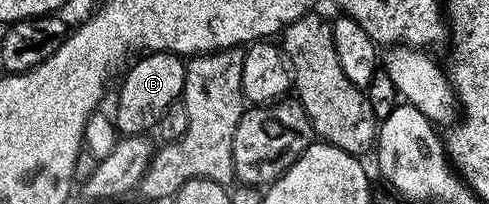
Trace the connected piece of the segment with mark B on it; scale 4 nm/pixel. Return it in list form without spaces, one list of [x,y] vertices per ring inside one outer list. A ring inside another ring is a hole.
[[[169,50],[146,52],[126,74],[118,90],[118,107],[112,111],[112,119],[119,135],[145,135],[157,127],[160,116],[182,97],[186,83],[186,62]]]

